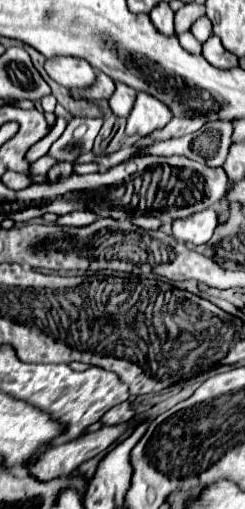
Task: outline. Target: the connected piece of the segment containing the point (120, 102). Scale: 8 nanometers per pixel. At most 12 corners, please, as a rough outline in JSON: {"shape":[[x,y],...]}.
{"shape":[[123,83],[109,99],[117,117],[127,117],[133,109],[135,89]]}

